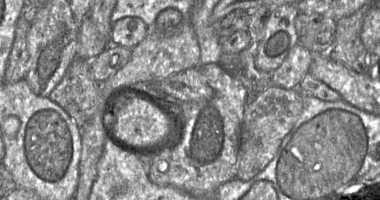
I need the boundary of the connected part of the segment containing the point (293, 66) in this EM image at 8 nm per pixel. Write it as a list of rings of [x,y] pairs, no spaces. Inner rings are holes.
[[[297,44],[283,63],[270,74],[274,86],[295,89],[308,74],[313,53],[301,44]]]

